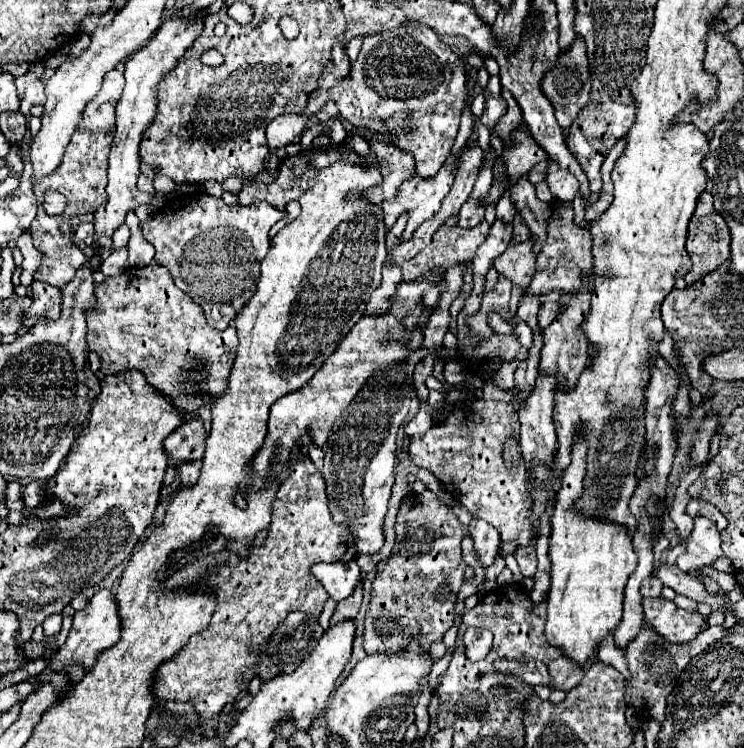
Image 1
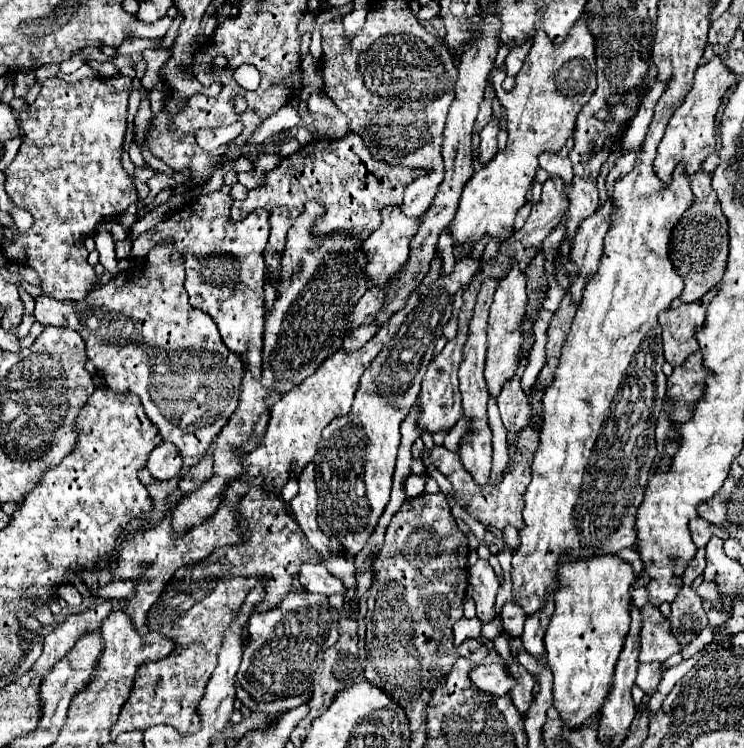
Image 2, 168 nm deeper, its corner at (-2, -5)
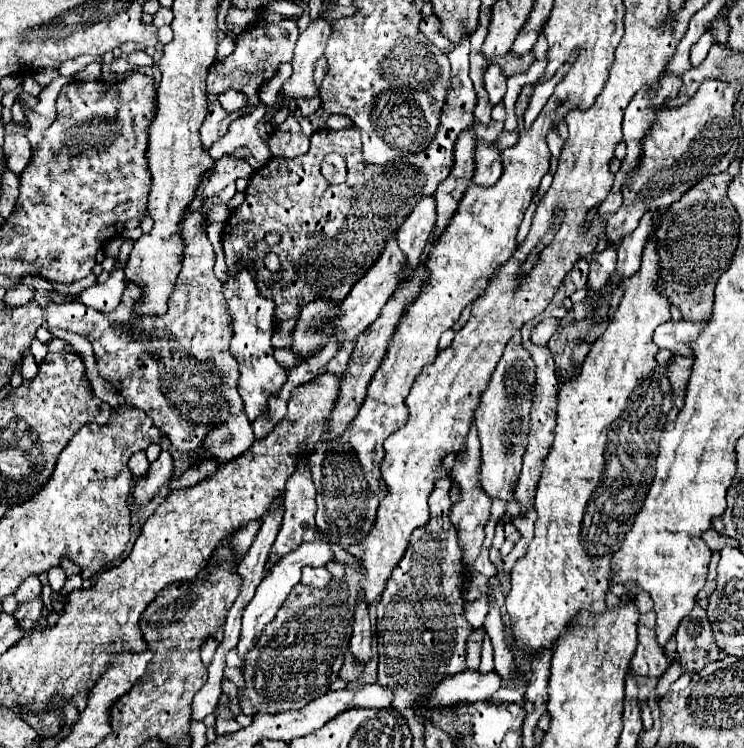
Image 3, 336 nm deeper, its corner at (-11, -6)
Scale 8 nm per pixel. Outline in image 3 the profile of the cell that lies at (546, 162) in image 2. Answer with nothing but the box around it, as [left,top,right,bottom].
[547,128,563,158]

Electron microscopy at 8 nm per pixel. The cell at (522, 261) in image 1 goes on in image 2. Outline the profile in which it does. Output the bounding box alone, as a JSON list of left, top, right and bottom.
[484,267,528,395]

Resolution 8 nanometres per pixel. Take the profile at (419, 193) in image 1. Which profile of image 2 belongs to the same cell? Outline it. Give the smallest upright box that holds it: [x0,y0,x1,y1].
[362,207,420,287]

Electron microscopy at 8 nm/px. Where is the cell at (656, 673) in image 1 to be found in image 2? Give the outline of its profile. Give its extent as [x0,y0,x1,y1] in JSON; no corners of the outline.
[636,663,664,695]

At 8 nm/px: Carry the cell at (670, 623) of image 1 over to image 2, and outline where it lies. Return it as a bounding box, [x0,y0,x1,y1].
[640,603,682,663]

